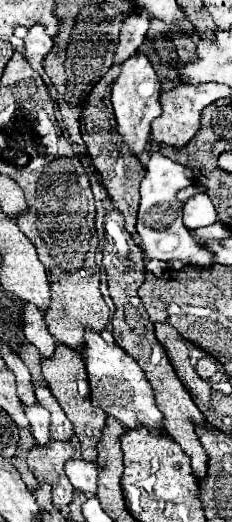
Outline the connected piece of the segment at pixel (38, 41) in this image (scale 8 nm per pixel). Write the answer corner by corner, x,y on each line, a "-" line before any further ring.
35,24
35,26
29,30
27,38
25,38
27,58
31,60
33,70
37,70
37,72
41,74
41,78
43,78
43,82
45,82
49,94
55,96
55,88
51,88
51,80
47,78
47,74
45,74
45,70
43,70
43,66
41,66
41,64
43,64
43,58
47,56
47,52
49,52
51,48
53,48
51,36
47,36
47,32
45,32
43,26
37,26
37,24

